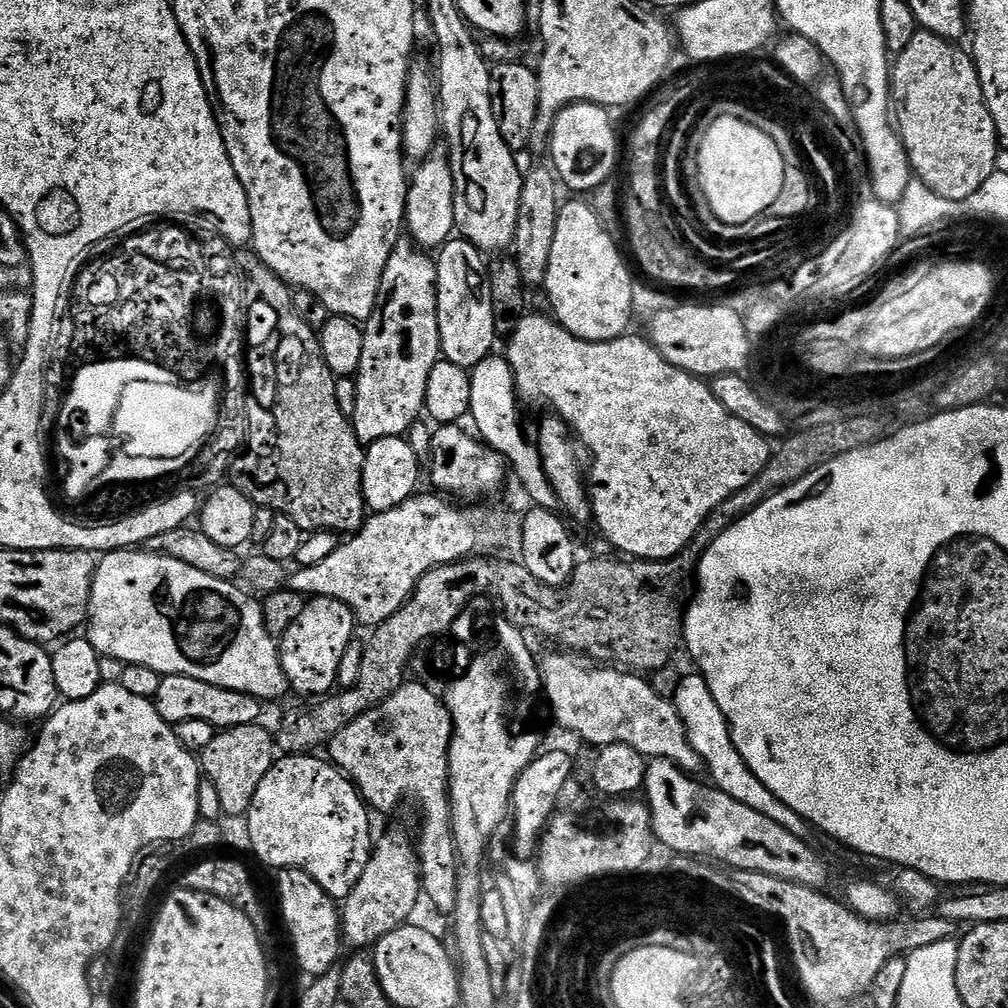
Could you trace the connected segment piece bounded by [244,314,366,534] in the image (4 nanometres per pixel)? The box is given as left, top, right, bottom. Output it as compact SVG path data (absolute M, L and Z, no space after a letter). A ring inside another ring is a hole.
M288 314L278 327L278 333L280 345L277 348L276 360L277 377L280 380L280 432L284 432L284 461L280 463L279 478L273 478L269 484L264 484L264 480L260 480L260 484L246 482L244 492L253 504L274 510L281 516L289 516L294 522L298 522L298 526L305 534L358 532L366 519L362 490L366 448L360 443L350 417L342 414L342 406L338 406L336 393L338 377L332 373L330 366L326 366L326 358L322 358L322 346L317 329L306 326L306 322L302 322L302 318L298 318L295 314ZM286 464L296 466L296 472L300 468L302 476L288 476L284 470Z

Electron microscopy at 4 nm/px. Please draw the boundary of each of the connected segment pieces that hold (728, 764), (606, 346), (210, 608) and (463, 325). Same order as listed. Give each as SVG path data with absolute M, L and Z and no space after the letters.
M696 672L690 676L685 675L672 701L679 712L679 717L683 720L683 725L686 726L690 744L703 758L706 772L709 772L713 779L711 780L713 785L721 792L728 794L730 798L734 798L736 802L749 806L760 814L765 814L766 818L773 819L796 837L806 838L810 832L807 821L803 820L796 811L790 810L768 787L763 786L757 776L746 766L745 760L734 746L728 720L715 702L704 677Z
M531 314L521 316L512 335L506 340L508 344L506 359L516 379L519 399L524 402L528 399L545 400L552 407L551 411L570 426L575 435L576 432L580 435L579 443L581 445L584 443L592 451L592 469L588 468L586 472L588 502L592 508L591 519L600 527L601 534L620 551L617 553L628 558L657 562L668 562L679 557L684 547L694 538L694 534L698 534L706 518L720 508L722 502L730 498L730 494L738 494L738 490L742 490L742 486L749 484L768 464L769 441L746 422L739 420L729 412L701 377L676 368L661 352L652 347L645 337L643 340L640 336L625 334L610 342L586 342L577 340L574 334L567 332L561 324L556 323L555 319L545 316L531 316Z
M121 550L119 552L105 552L99 557L96 565L96 573L94 574L94 582L92 583L92 604L88 607L88 619L86 621L86 638L95 646L96 651L100 653L101 657L108 658L113 656L114 659L120 660L121 665L126 664L141 664L142 666L150 666L150 670L159 672L161 677L165 676L185 676L186 678L198 678L198 682L206 682L210 686L218 686L219 688L225 688L226 690L238 690L242 694L250 694L255 696L257 700L261 702L267 702L267 700L280 700L284 695L289 695L290 689L288 687L288 680L284 677L284 671L280 665L280 650L277 641L269 634L264 625L264 609L259 599L253 598L245 589L241 588L239 583L230 580L219 580L218 578L210 578L210 574L202 574L202 570L194 570L194 566L186 566L186 562L178 562L178 558L166 558L165 556L159 556L153 552L147 550Z
M453 238L439 249L436 261L436 301L438 302L438 330L440 331L440 350L443 359L471 370L478 366L487 356L493 355L492 348L498 341L496 323L494 322L494 306L490 302L490 286L488 285L488 264L480 249L468 240Z

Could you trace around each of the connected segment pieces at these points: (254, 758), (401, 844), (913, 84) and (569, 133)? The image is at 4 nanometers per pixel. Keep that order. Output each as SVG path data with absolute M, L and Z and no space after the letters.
M263 723L234 726L217 731L216 737L199 753L198 759L203 775L214 784L218 792L221 810L225 817L247 817L254 802L254 793L262 778L272 769L278 756L273 733L263 728Z
M388 832L379 837L372 849L372 857L362 870L362 878L358 878L358 886L350 890L348 897L342 901L340 912L340 930L342 940L352 950L371 949L390 930L403 928L413 919L412 911L416 903L422 900L420 886L420 857L415 843L408 841L404 832Z
M918 30L914 34L914 42L910 42L910 46L906 46L906 50L895 53L894 63L890 68L890 100L894 105L894 124L899 131L901 142L904 143L904 149L908 151L908 163L912 165L915 179L926 182L926 186L930 186L930 190L934 194L938 194L947 200L958 201L970 198L980 189L982 182L986 182L986 178L990 178L997 172L998 164L996 164L996 159L1002 155L1000 138L996 135L996 127L994 126L994 118L990 114L988 103L982 94L976 62L965 49L963 52L960 47L959 43L942 38L938 34Z
M569 104L561 110L552 127L551 167L559 183L573 188L573 193L592 194L603 184L613 179L612 171L616 168L616 132L612 129L609 109L598 104Z

